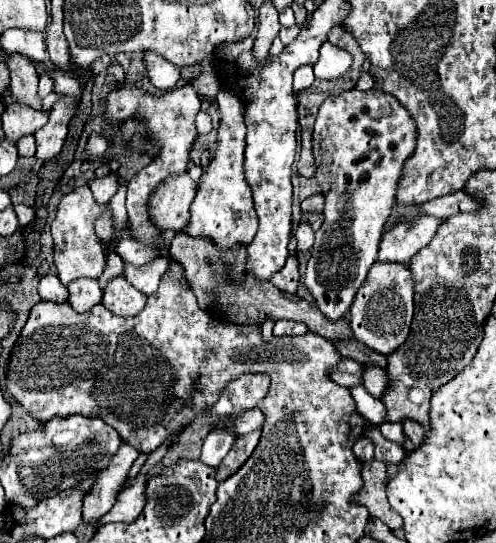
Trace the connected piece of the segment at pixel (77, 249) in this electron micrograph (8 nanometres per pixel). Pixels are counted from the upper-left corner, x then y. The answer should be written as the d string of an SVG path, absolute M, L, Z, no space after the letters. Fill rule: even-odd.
M87 186L73 188L63 194L57 206L57 214L51 222L53 236L53 264L59 272L59 280L67 286L75 278L99 278L105 270L105 248L107 244L97 236L95 222L105 212L105 204L97 204Z

